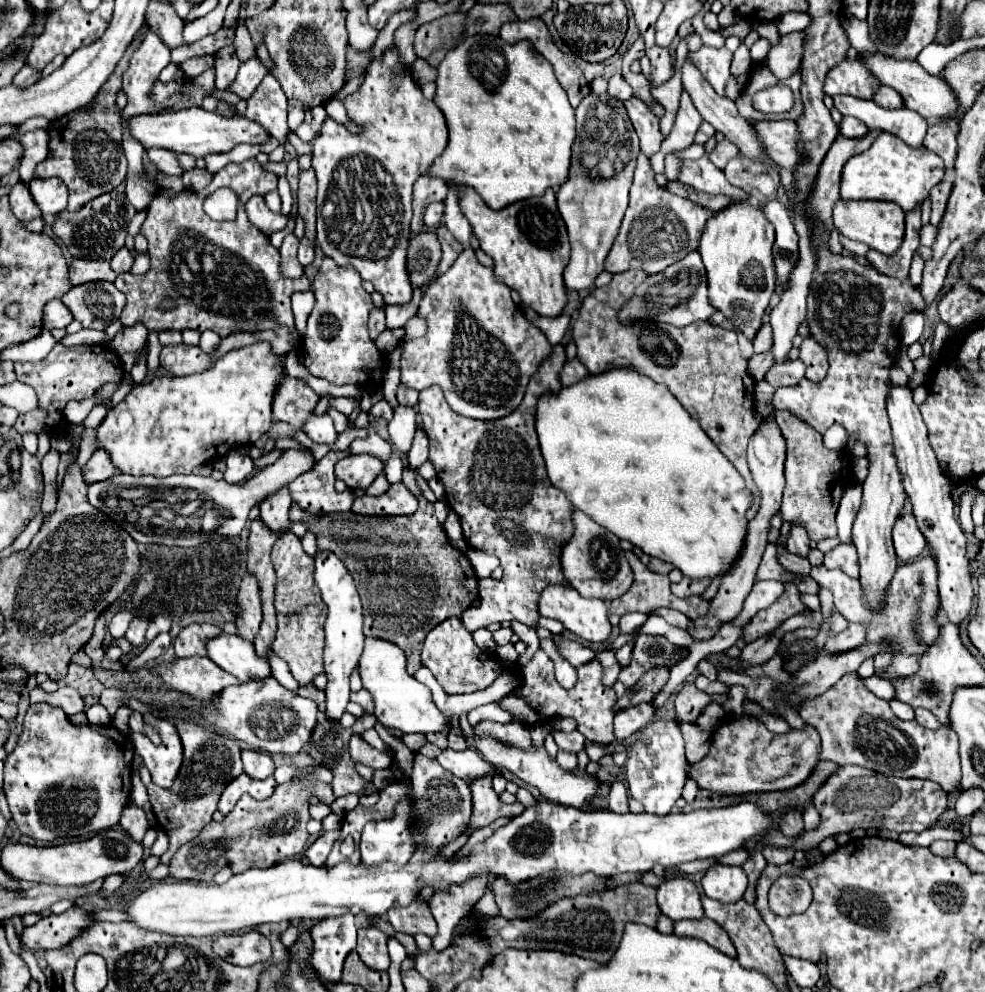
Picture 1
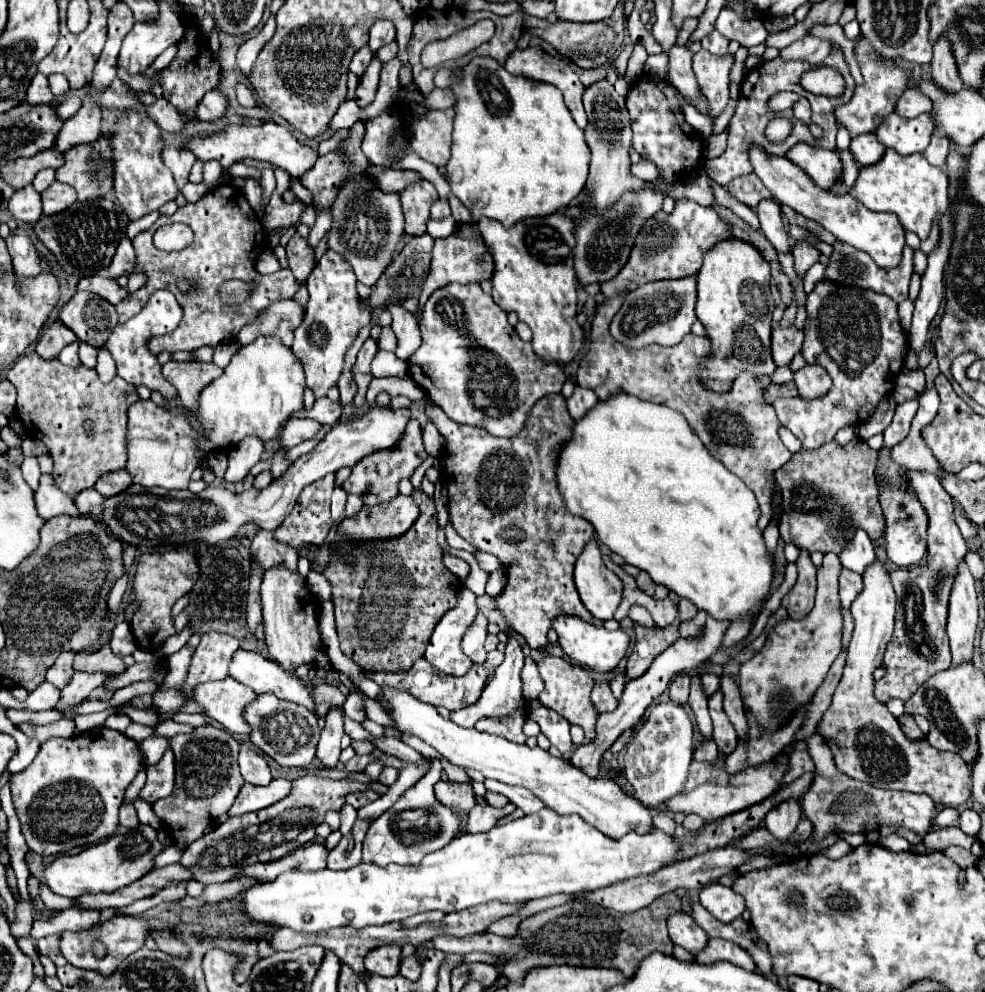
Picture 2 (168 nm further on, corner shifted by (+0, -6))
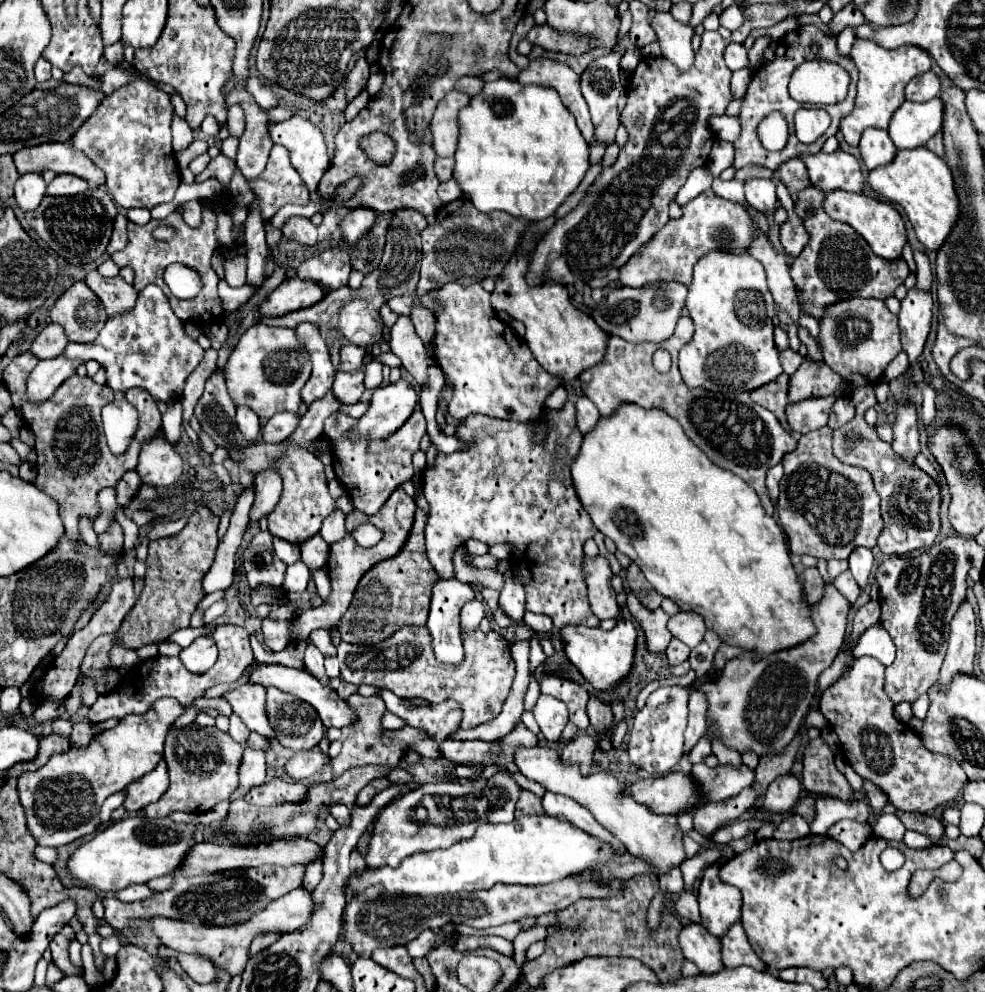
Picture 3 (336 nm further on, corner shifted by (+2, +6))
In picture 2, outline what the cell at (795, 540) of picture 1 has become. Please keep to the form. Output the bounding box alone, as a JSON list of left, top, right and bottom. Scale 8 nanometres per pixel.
[782,549,816,619]

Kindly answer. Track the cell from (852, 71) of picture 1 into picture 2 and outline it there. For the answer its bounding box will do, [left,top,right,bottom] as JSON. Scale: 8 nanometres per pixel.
[834,49,910,135]

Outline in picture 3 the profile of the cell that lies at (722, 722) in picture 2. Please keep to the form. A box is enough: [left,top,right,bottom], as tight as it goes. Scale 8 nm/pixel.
[712,739,742,765]

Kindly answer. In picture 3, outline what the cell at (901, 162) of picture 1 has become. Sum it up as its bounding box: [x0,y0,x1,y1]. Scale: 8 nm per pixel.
[868,147,960,251]

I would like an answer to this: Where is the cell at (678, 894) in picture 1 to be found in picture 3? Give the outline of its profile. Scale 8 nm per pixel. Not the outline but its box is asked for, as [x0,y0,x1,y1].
[680,923,724,973]

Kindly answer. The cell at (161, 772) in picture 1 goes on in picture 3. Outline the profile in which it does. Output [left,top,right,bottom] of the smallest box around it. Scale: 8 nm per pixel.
[122,761,168,813]

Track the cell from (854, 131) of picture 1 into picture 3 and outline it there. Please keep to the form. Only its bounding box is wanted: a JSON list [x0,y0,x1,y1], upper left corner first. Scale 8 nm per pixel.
[860,129,896,171]

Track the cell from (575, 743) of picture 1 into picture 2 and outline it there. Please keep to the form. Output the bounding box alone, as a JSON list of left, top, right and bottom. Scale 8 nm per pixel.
[528,705,574,755]

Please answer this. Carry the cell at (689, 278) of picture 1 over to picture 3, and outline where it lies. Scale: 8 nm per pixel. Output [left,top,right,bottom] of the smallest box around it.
[590,281,688,343]

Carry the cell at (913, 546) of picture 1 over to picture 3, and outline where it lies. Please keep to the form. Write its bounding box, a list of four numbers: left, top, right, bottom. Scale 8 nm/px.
[832,385,940,555]

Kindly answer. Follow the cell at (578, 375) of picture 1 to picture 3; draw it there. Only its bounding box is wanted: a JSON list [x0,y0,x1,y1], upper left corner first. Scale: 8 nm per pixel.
[576,397,600,435]

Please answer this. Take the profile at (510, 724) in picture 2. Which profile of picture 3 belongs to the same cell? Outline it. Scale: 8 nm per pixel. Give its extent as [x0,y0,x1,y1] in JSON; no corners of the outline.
[336,625,514,729]

